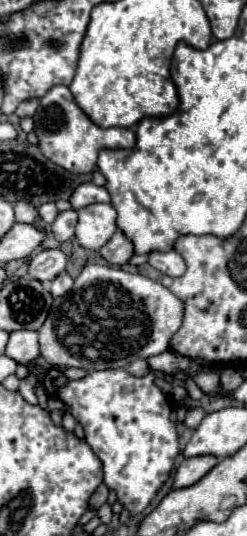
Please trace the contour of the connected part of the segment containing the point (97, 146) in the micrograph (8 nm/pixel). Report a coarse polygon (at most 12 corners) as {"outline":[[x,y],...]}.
{"outline":[[68,86],[34,114],[38,148],[74,174],[92,174],[104,148],[132,148],[130,128],[100,128]]}

